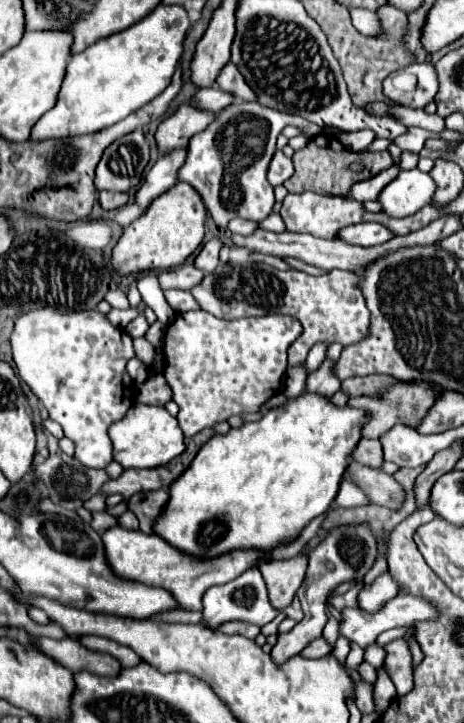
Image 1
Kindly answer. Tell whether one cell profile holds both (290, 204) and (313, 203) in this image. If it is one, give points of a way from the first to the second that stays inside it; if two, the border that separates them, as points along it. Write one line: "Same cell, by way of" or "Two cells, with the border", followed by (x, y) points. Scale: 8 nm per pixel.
Same cell, by way of (301, 208)

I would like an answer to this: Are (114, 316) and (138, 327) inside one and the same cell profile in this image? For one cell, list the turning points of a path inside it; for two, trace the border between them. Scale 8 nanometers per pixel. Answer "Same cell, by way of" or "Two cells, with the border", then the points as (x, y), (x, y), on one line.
Two cells, with the border (124, 330), (126, 326), (139, 314)

